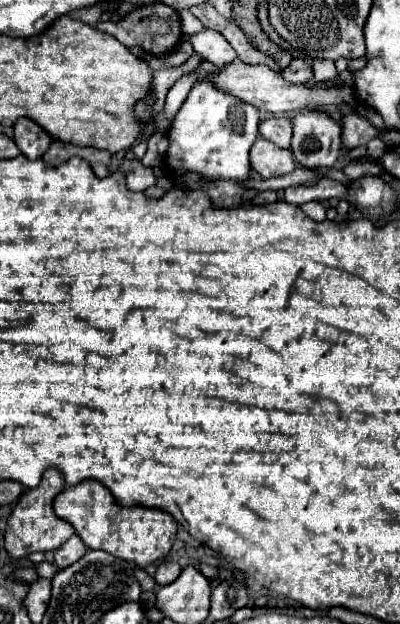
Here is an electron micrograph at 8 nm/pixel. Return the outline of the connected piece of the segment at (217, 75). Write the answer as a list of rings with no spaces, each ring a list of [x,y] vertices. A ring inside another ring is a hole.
[[[244,62],[226,64],[216,72],[206,72],[202,66],[198,66],[194,70],[194,74],[196,74],[198,80],[214,82],[214,86],[218,86],[220,90],[226,90],[226,94],[234,94],[236,98],[242,98],[244,102],[256,106],[262,114],[284,114],[284,112],[292,112],[292,110],[300,110],[300,108],[314,108],[318,104],[344,104],[344,102],[354,104],[356,102],[356,96],[354,96],[354,90],[352,90],[354,78],[352,78],[350,72],[342,72],[338,76],[338,80],[344,80],[348,84],[348,88],[342,90],[342,92],[336,92],[336,90],[310,92],[308,84],[296,86],[296,84],[284,82],[282,76],[274,70],[270,70],[268,66],[250,66],[250,64],[244,64]]]

